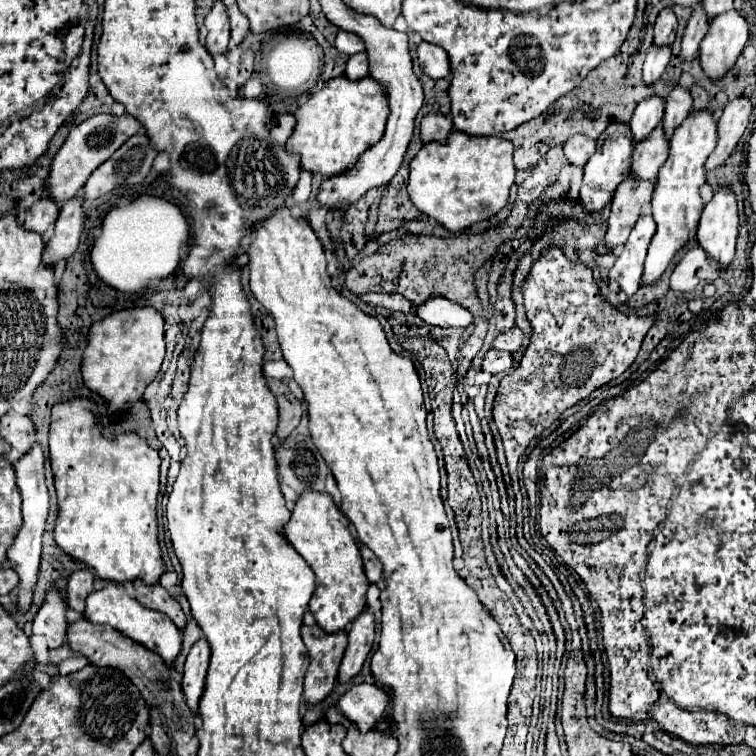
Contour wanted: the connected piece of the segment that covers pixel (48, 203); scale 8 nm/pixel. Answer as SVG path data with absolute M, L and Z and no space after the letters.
M45 195L43 199L37 199L29 211L25 213L25 229L29 231L37 231L37 233L45 233L49 223L53 223L57 219L59 213L59 205L55 199L51 199L49 195Z

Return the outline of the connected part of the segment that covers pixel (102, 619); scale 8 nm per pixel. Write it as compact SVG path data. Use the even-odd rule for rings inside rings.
M107 585L103 589L89 593L89 597L85 599L83 617L91 623L97 623L97 625L111 625L113 629L125 633L127 637L137 639L147 649L159 653L167 665L173 663L173 659L177 657L177 653L181 649L181 633L173 625L173 621L169 621L169 617L165 617L165 613L159 613L159 611L139 605L137 599L121 593L115 585Z

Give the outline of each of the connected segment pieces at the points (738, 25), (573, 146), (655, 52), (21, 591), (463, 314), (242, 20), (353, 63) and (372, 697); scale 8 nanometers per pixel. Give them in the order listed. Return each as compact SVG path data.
M735 9L717 15L711 21L709 31L701 41L699 49L699 61L705 75L711 81L721 79L739 59L747 39L749 39L747 21Z
M573 135L565 145L563 145L563 151L565 151L565 157L571 165L575 167L583 167L589 157L593 155L593 149L595 149L595 141L585 137L585 135Z
M651 47L649 53L647 53L647 59L643 63L643 83L653 85L655 81L659 81L661 75L665 73L665 69L667 69L669 59L671 59L669 47L661 47L661 49Z
M35 443L29 453L25 453L19 461L13 463L15 473L17 473L17 485L21 489L21 497L23 497L23 525L17 531L15 541L7 551L7 559L13 567L13 571L19 575L19 585L15 587L15 597L17 597L17 609L21 613L27 613L33 605L39 561L41 561L41 535L45 531L45 521L47 521L47 511L49 511L49 493L47 493L47 487L45 487L43 461L45 459L43 459L41 445Z
M429 297L421 307L417 307L417 315L425 323L439 327L469 327L473 323L469 309L443 297Z
M235 3L227 7L227 15L231 21L231 39L233 39L233 43L241 43L249 31L249 19L237 9Z
M357 53L353 55L349 61L347 61L347 69L345 69L345 77L349 81L357 81L361 77L369 75L369 69L367 69L367 53Z
M359 683L343 693L339 709L347 719L357 723L363 731L369 731L383 715L389 703L389 693L375 683Z

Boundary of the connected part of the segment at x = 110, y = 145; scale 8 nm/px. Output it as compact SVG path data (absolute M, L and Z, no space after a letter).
M101 113L101 115L91 115L89 119L85 119L81 125L73 127L69 131L67 141L63 143L63 147L57 151L53 163L51 163L51 173L47 179L47 193L53 193L53 197L57 197L59 203L67 201L69 197L77 195L83 185L87 183L89 175L103 163L107 161L129 137L133 137L135 133L139 133L143 129L141 121L137 121L133 115L123 113L121 117L113 115L113 113Z

